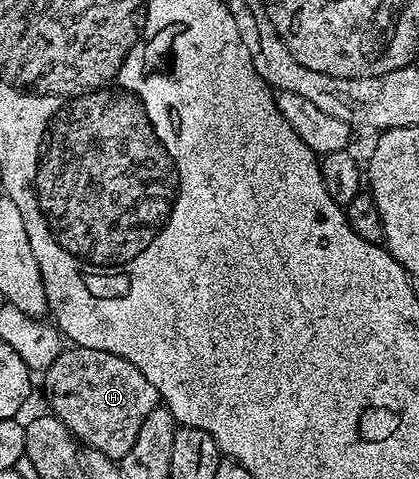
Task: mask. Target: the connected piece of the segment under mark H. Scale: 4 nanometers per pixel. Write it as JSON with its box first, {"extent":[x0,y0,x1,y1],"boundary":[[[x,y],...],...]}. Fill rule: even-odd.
{"extent":[44,345,159,460],"boundary":[[[70,345],[58,356],[49,370],[44,371],[45,386],[49,389],[49,402],[52,413],[70,430],[76,439],[79,439],[91,450],[103,452],[108,458],[119,460],[131,452],[131,444],[135,444],[135,436],[139,436],[139,427],[143,420],[151,416],[151,412],[159,399],[155,392],[155,384],[135,368],[123,356],[115,356],[111,352],[99,352],[95,348],[83,348]]]}

